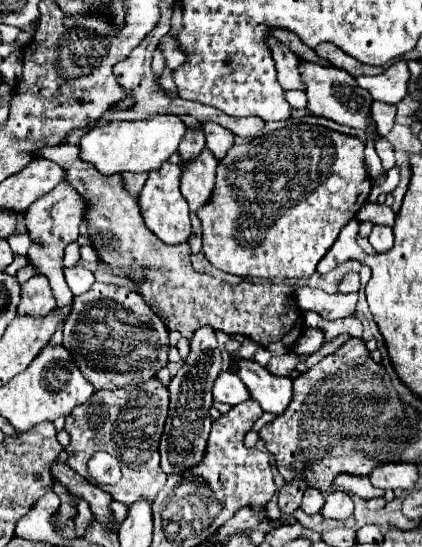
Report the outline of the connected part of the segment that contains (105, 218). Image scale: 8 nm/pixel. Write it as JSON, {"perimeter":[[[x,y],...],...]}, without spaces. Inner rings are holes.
{"perimeter":[[[64,143],[40,149],[40,153],[32,153],[32,157],[44,157],[64,169],[64,181],[68,181],[88,203],[84,221],[88,225],[88,237],[92,237],[92,247],[98,253],[98,259],[114,271],[120,267],[128,271],[128,277],[136,283],[136,293],[148,301],[150,309],[160,315],[170,331],[180,331],[186,339],[190,339],[200,327],[212,327],[214,331],[228,335],[240,333],[276,357],[290,353],[296,341],[302,337],[304,319],[296,303],[294,287],[268,281],[242,281],[238,285],[230,285],[194,271],[190,263],[190,245],[164,245],[146,227],[140,215],[138,199],[124,189],[122,177],[100,175],[92,165],[86,165],[78,157],[76,145]]]}

